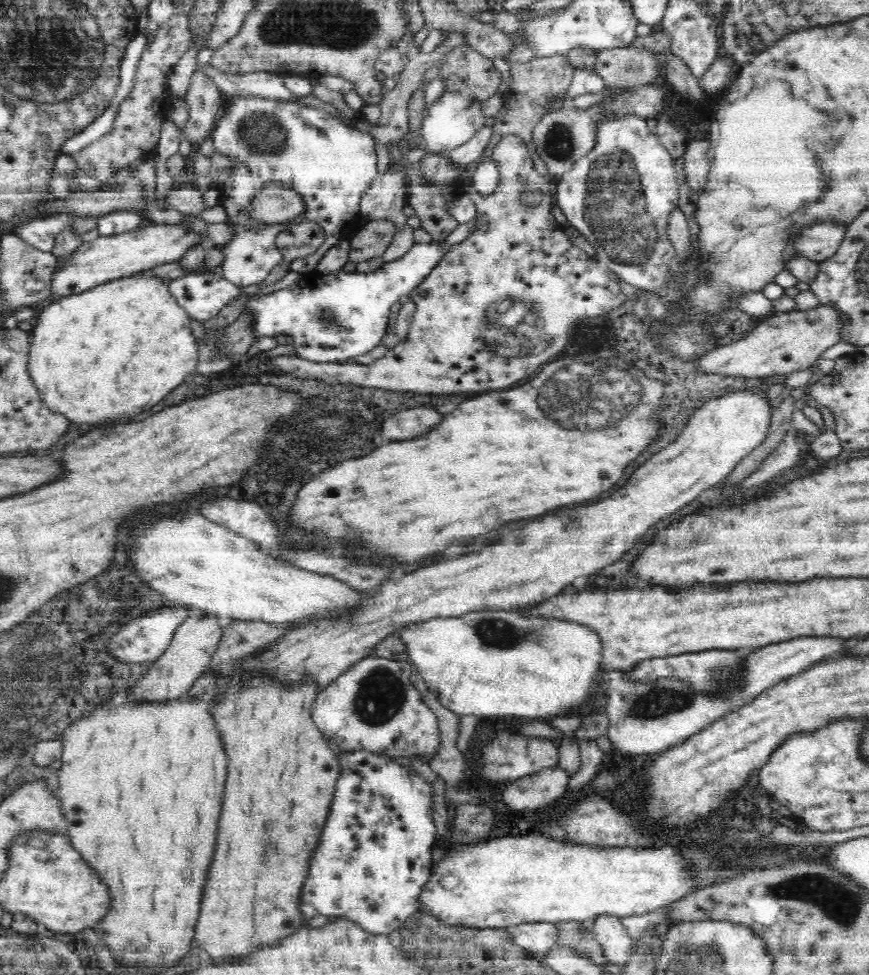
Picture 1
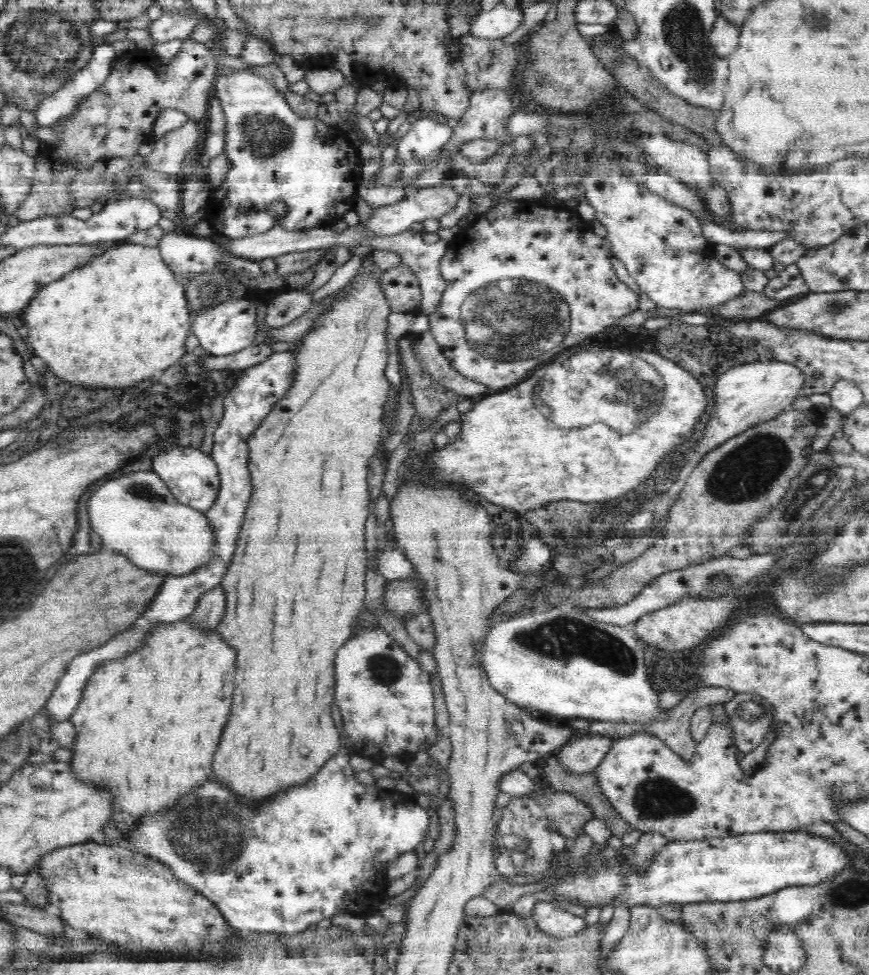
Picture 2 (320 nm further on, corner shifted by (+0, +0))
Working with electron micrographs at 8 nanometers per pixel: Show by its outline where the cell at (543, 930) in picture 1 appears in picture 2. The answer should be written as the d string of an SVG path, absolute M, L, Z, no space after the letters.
M538 902L532 910L532 917L544 934L554 938L573 936L588 926L584 918L573 916L548 902Z

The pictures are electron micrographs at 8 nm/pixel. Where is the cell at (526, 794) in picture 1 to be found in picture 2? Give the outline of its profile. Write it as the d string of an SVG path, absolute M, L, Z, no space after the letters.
M604 735L578 738L562 745L557 757L570 773L590 773L601 765L612 741L612 737Z

